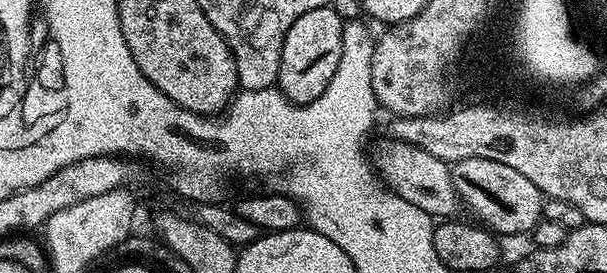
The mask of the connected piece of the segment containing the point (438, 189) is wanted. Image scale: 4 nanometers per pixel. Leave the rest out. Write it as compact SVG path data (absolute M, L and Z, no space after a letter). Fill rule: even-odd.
M392 141L390 145L391 148L383 149L378 160L375 160L378 173L387 183L388 189L409 201L409 204L420 207L432 218L454 217L454 213L461 208L461 199L455 190L454 173L450 163L408 142Z

